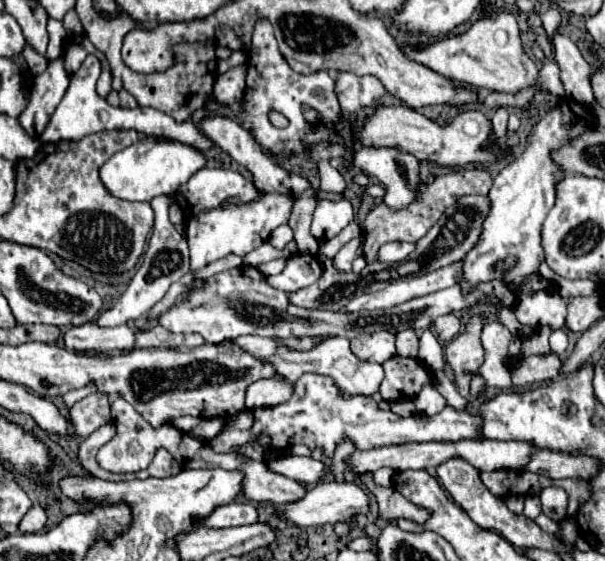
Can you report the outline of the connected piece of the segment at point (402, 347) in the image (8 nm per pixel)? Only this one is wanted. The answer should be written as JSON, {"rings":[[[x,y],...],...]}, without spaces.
{"rings":[[[401,331],[397,335],[397,353],[403,355],[403,357],[417,357],[417,351],[419,351],[419,339],[417,339],[417,333],[415,331]]]}

